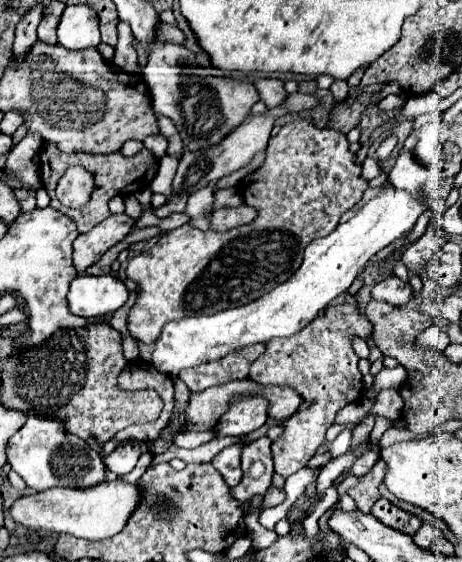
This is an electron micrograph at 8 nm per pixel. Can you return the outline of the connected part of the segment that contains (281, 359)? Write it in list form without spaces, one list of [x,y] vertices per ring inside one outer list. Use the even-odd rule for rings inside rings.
[[[355,304],[329,306],[325,314],[318,316],[306,328],[287,337],[276,337],[267,342],[267,350],[253,362],[249,378],[259,384],[279,384],[293,388],[303,398],[301,414],[287,420],[287,430],[273,440],[273,466],[283,478],[303,468],[319,448],[325,430],[335,422],[337,412],[361,398],[363,382],[357,368],[359,356],[355,354],[351,340],[359,336],[369,340],[373,324],[361,314]]]

